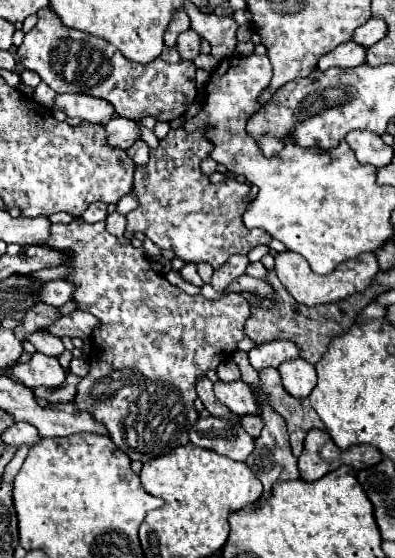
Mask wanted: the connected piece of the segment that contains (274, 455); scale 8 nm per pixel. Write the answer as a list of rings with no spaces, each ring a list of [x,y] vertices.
[[[267,403],[261,405],[261,417],[265,421],[265,427],[261,435],[255,439],[255,451],[247,457],[245,463],[263,483],[265,491],[261,499],[265,499],[271,495],[273,483],[299,479],[299,469],[297,457],[293,457],[289,449],[285,421],[275,411],[271,411]]]

